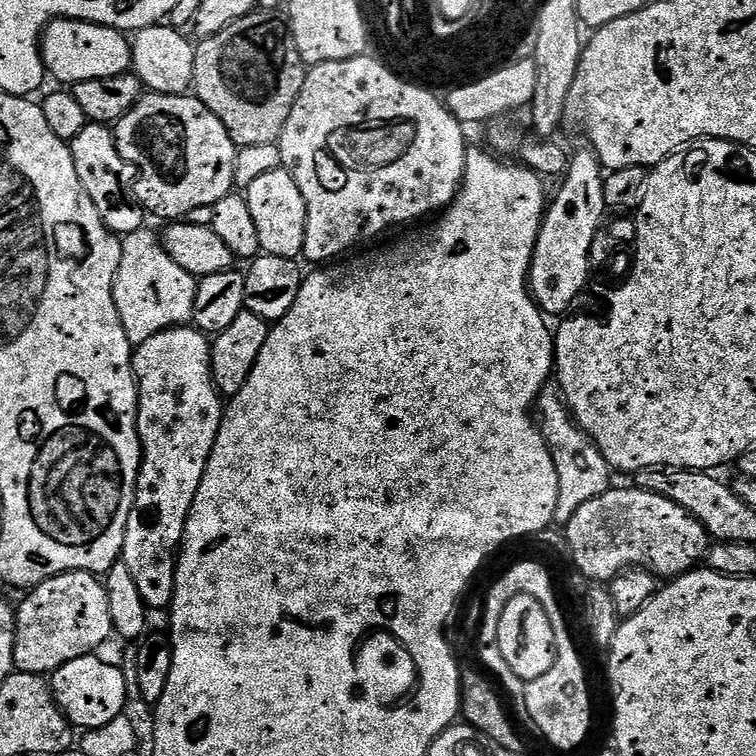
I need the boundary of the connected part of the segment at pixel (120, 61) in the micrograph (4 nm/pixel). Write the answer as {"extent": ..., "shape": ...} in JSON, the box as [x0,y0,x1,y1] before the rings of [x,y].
{"extent":[42,20,133,86],"shape":[[[53,20],[45,29],[42,51],[49,75],[66,83],[63,84],[66,86],[123,76],[133,65],[132,44],[125,33],[85,20]]]}

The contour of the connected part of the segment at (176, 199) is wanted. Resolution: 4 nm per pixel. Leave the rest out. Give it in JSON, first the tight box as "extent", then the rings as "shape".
{"extent":[114,94,238,222],"shape":[[[195,94],[141,96],[140,101],[121,120],[116,121],[114,135],[124,159],[139,172],[134,184],[137,201],[151,215],[153,212],[161,216],[164,222],[179,221],[198,210],[198,206],[216,205],[222,198],[233,195],[238,146],[232,141],[232,135],[224,123]]]}

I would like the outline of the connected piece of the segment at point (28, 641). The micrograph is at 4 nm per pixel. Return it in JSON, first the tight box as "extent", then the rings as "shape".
{"extent":[15,572,114,674],"shape":[[[63,572],[61,576],[52,576],[49,580],[43,580],[27,593],[24,602],[18,606],[18,625],[16,629],[16,663],[15,667],[21,672],[34,672],[37,674],[51,674],[57,672],[66,662],[74,658],[93,655],[108,639],[113,639],[114,627],[112,623],[112,602],[108,597],[105,581],[99,575],[90,572]]]}

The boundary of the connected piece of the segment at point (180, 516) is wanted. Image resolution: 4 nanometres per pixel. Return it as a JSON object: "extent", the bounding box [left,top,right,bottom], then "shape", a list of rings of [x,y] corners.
{"extent":[123,326,226,609],"shape":[[[196,326],[167,328],[142,342],[134,352],[136,379],[140,386],[138,430],[142,463],[136,487],[136,505],[126,530],[123,563],[134,574],[138,590],[149,609],[171,609],[176,593],[176,562],[184,542],[184,531],[194,498],[202,486],[206,466],[226,415],[226,404],[212,377],[212,345],[209,337]]]}

